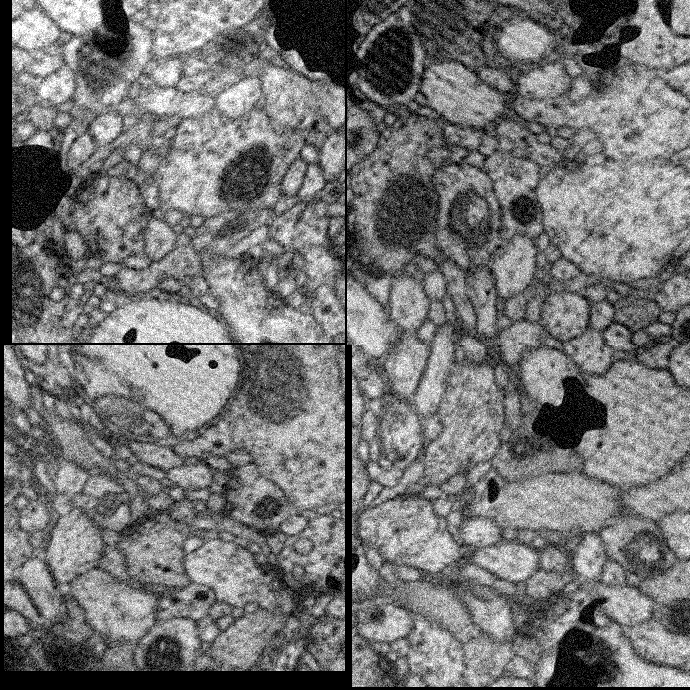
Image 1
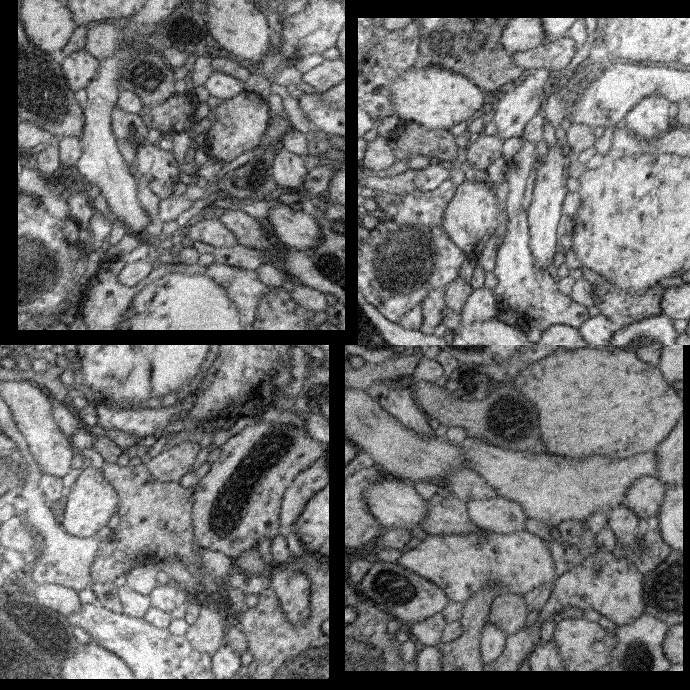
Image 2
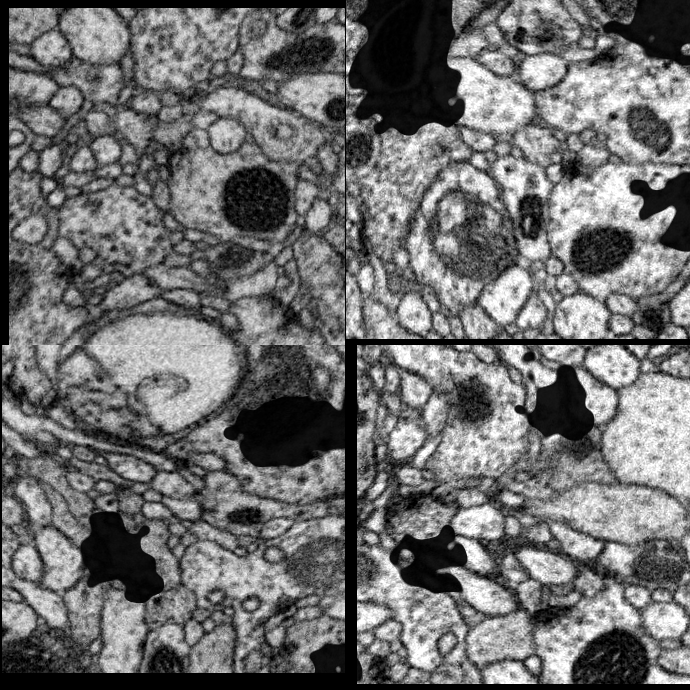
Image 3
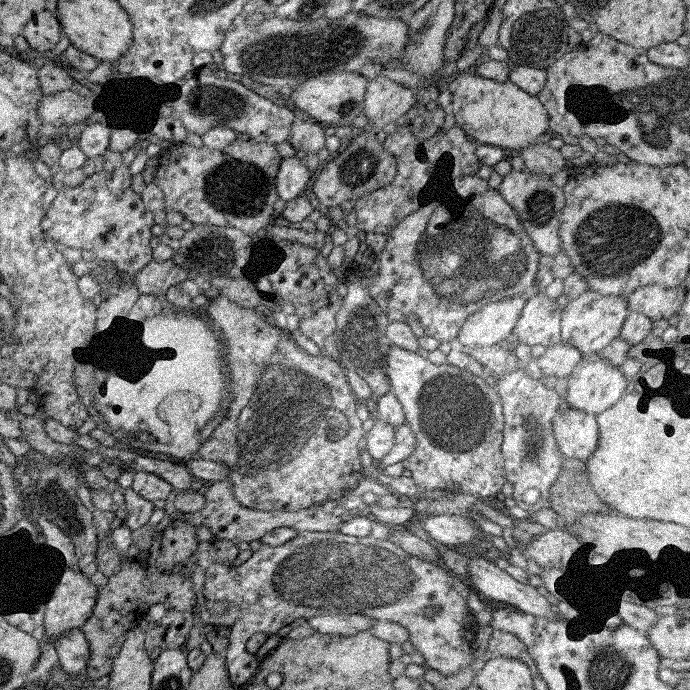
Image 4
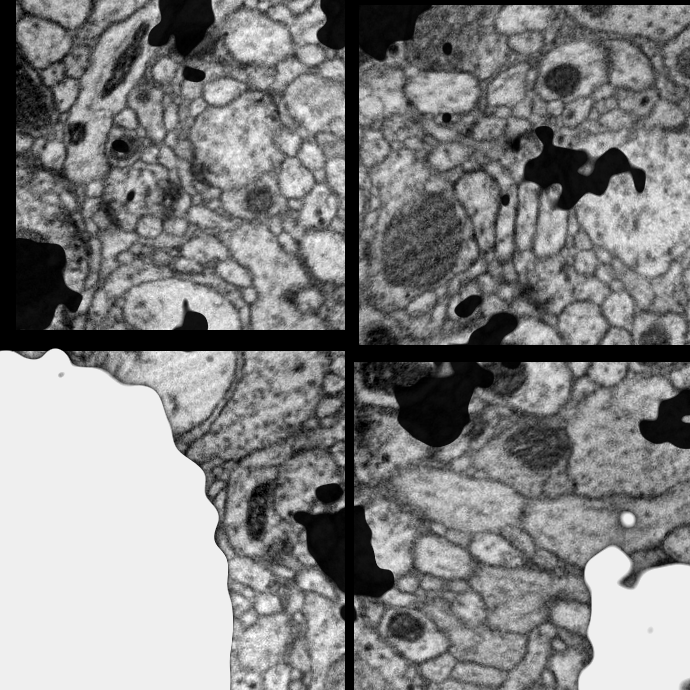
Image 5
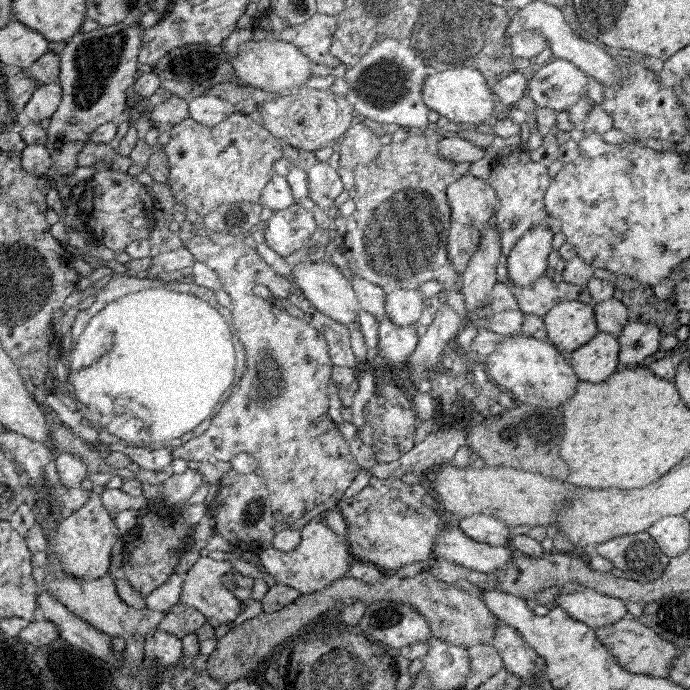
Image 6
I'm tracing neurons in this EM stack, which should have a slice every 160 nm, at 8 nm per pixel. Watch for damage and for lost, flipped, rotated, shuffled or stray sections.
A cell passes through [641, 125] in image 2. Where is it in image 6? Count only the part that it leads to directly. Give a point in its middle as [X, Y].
[544, 19]

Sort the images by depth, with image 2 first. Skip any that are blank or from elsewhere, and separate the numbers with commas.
2, 5, 6, 1, 3, 4

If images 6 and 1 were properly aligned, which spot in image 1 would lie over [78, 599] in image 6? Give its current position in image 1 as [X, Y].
[71, 584]

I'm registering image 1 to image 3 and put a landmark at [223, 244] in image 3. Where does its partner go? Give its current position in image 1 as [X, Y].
[203, 228]

